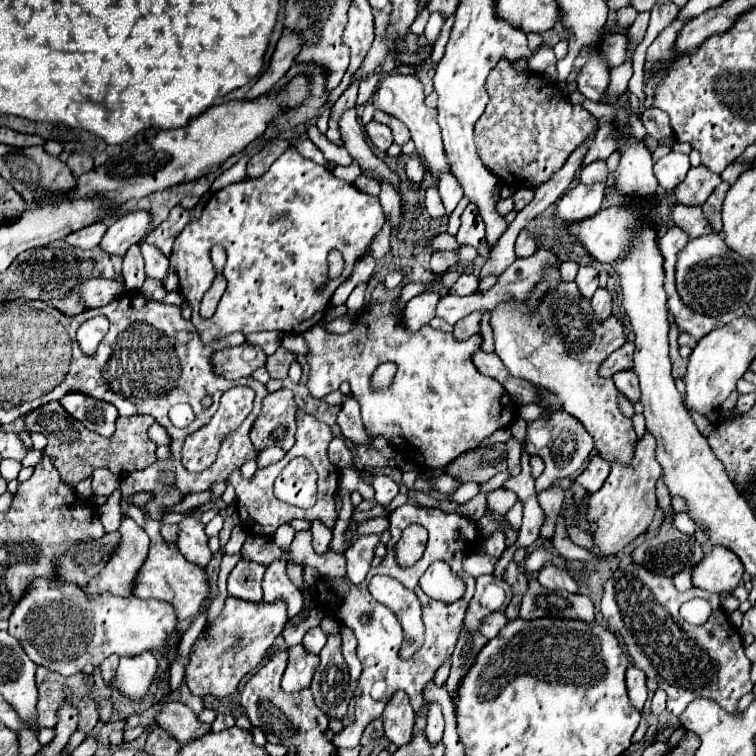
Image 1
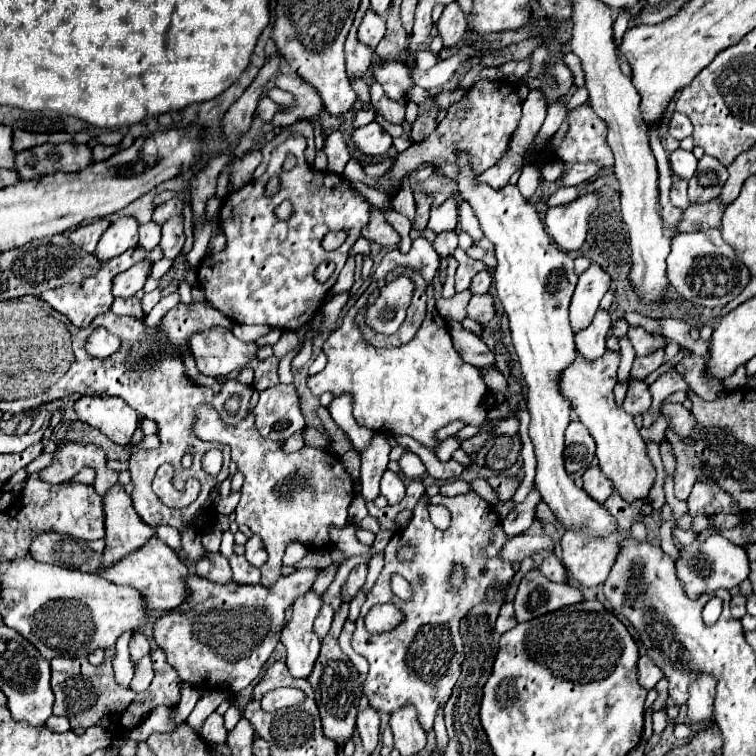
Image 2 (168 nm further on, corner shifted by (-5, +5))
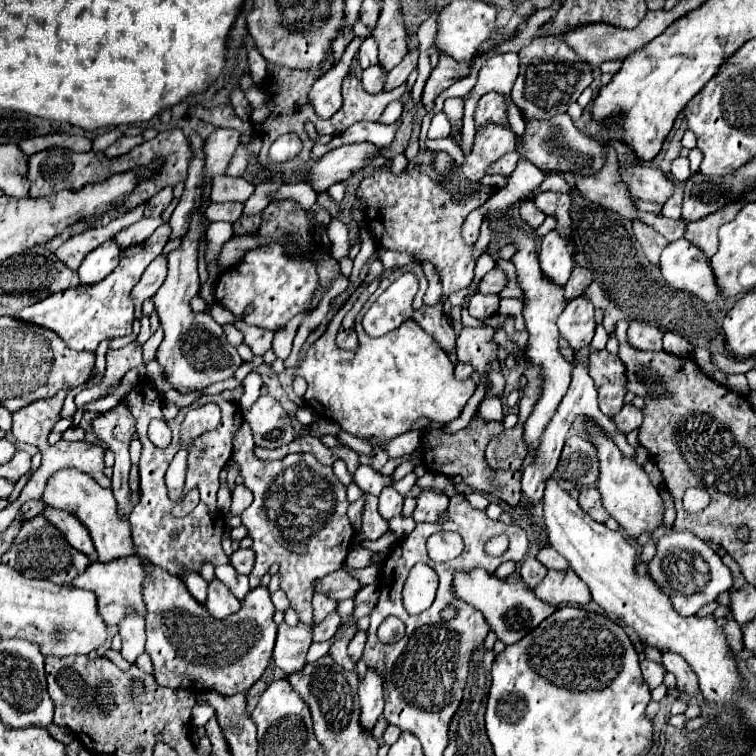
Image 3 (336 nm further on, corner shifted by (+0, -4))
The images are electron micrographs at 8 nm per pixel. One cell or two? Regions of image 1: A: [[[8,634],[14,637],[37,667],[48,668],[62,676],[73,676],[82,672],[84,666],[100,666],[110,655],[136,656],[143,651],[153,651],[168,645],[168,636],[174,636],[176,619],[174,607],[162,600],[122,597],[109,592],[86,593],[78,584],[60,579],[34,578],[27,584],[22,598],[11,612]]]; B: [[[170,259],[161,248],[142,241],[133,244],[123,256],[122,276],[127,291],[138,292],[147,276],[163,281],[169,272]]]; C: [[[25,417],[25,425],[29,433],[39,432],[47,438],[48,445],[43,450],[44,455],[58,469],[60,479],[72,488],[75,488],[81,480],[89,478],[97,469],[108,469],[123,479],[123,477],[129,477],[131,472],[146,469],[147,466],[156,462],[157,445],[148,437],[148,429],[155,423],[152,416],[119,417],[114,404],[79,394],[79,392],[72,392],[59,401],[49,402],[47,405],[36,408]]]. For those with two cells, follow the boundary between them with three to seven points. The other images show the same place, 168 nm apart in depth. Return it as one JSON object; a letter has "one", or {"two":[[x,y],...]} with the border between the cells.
{"A":"one","B":{"two":[[141,243],[140,252],[147,275]]},"C":{"two":[[59,401],[71,416],[92,431],[106,437],[113,433],[119,417]]}}

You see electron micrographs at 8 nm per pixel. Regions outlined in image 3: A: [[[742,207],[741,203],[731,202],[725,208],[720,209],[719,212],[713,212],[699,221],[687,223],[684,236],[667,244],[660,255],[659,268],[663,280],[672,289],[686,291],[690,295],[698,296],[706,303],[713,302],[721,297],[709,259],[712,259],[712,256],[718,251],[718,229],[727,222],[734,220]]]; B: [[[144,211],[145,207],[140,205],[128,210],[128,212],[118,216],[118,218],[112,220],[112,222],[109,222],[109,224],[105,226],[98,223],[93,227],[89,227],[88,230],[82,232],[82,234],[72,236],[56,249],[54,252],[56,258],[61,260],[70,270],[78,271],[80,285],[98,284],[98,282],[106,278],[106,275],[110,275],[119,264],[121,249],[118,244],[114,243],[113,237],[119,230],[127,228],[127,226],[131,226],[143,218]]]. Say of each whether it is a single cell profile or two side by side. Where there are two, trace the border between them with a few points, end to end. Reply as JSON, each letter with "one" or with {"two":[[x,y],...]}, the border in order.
{"A":{"two":[[682,237],[692,242],[709,258]]},"B":{"two":[[112,239],[108,239],[92,250],[82,260],[77,270]]}}

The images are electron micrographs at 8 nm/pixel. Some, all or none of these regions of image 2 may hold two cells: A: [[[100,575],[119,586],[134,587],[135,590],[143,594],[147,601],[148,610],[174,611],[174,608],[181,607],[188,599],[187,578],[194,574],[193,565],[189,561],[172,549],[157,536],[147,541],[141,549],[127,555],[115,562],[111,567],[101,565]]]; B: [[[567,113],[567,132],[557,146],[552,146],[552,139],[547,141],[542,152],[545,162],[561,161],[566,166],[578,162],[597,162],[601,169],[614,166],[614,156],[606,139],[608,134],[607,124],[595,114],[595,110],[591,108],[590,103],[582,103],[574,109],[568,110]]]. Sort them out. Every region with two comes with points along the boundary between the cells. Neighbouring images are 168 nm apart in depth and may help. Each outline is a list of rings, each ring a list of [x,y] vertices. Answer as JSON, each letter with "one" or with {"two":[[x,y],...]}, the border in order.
{"A":"one","B":"one"}

